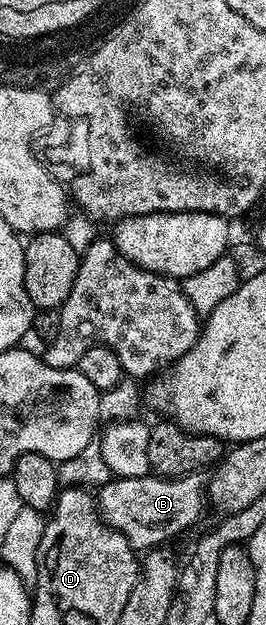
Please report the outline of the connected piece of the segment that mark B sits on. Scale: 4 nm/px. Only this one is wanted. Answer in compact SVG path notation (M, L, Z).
M151 472L133 478L113 477L112 481L99 487L95 499L100 519L106 524L110 524L110 528L120 530L133 550L147 552L168 544L171 538L178 537L183 530L194 525L203 516L204 502L206 506L206 478L200 472L183 474L181 478L161 478Z

